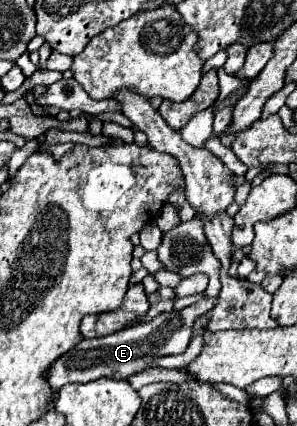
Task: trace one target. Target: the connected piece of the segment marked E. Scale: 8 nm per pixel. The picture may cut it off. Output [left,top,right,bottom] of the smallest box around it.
[46,299,218,389]

